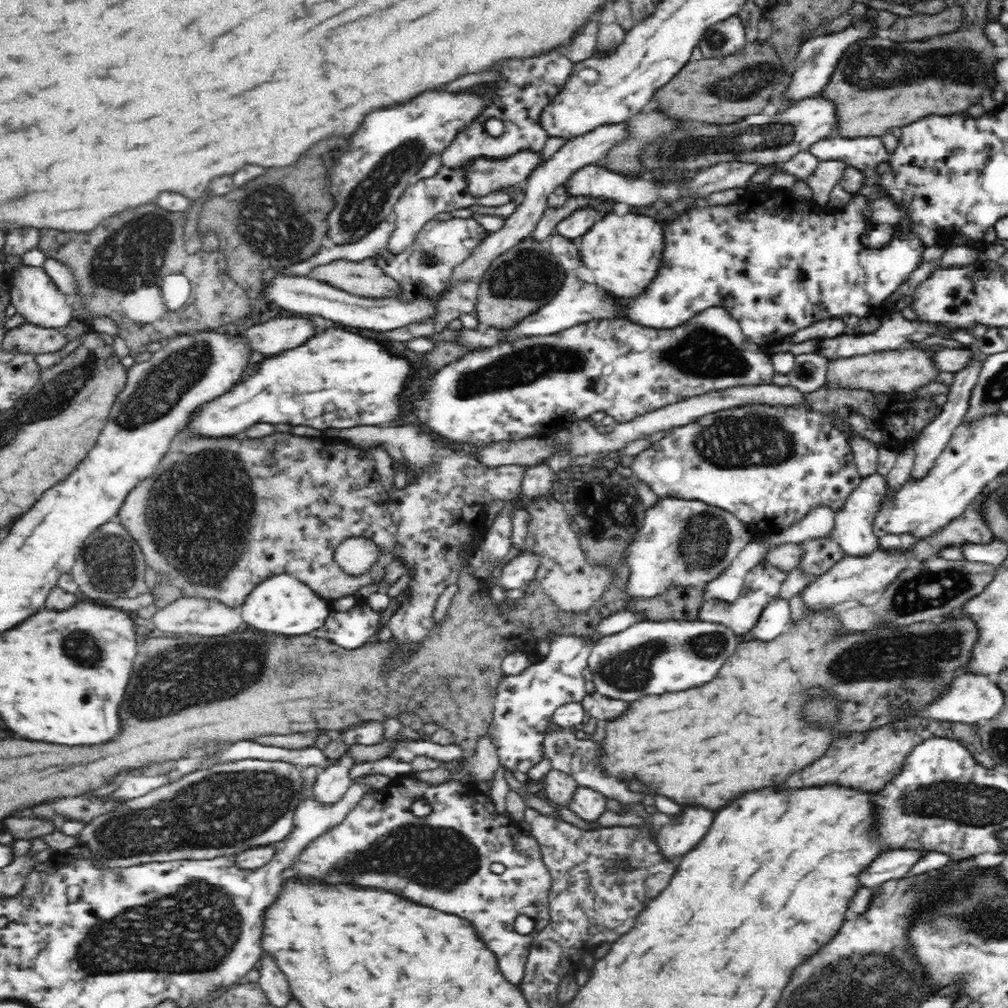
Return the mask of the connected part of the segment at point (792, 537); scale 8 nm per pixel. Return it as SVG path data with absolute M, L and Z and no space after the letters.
M827 504L814 506L798 522L783 527L778 534L767 536L767 544L784 544L784 542L804 542L806 538L829 534L835 523L835 510Z

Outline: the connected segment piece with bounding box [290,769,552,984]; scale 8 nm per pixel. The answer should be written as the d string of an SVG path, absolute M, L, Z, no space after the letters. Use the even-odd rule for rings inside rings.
M411 769L402 777L390 778L381 789L366 793L339 826L315 838L298 855L290 872L330 884L350 882L354 886L376 886L402 894L412 902L458 914L474 925L478 936L496 954L500 960L498 966L508 982L520 984L534 935L549 924L548 894L552 875L543 861L539 842L532 835L524 836L508 816L499 814L490 796L481 792L476 782L456 778L424 782L413 772ZM416 798L425 798L432 805L430 816L419 818L412 814L410 806ZM493 863L503 863L505 871L501 874L492 872L490 865ZM392 868L406 868L410 874L400 874ZM520 914L535 922L535 928L529 934L519 934L514 929L514 920Z

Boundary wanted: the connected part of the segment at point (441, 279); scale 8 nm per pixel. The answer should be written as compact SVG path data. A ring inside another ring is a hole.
M452 218L446 222L433 219L417 234L417 241L408 249L394 254L385 247L373 256L372 261L386 277L399 285L401 300L432 299L436 302L450 286L454 268L463 263L485 239L485 230L474 218Z

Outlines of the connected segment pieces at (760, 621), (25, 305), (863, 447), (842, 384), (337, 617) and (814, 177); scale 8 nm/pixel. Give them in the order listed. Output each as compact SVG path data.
M778 596L772 599L758 616L756 624L748 630L746 638L749 640L758 639L761 641L771 641L780 636L791 624L789 601Z
M22 263L19 267L8 271L7 279L11 304L16 307L20 316L26 318L26 323L58 331L58 328L68 326L68 322L75 317L76 314L68 297L58 290L43 268L35 268Z
M832 412L828 417L830 417L834 427L838 427L838 429L842 429L842 433L846 433L846 439L848 439L848 445L850 445L850 451L852 451L852 458L859 474L865 477L876 473L879 448L870 439L864 438L851 430L851 426L839 414Z
M884 350L875 351L854 357L843 357L828 360L824 386L830 389L858 389L870 393L914 393L934 381L934 376L940 370L932 363L933 351L912 350Z
M354 605L348 611L332 610L328 614L326 624L312 635L325 638L344 648L358 648L375 640L379 629L383 626L382 614L370 606Z
M819 161L816 170L812 170L810 178L804 180L812 188L812 200L816 205L827 205L834 186L839 184L840 176L846 168L842 161Z

